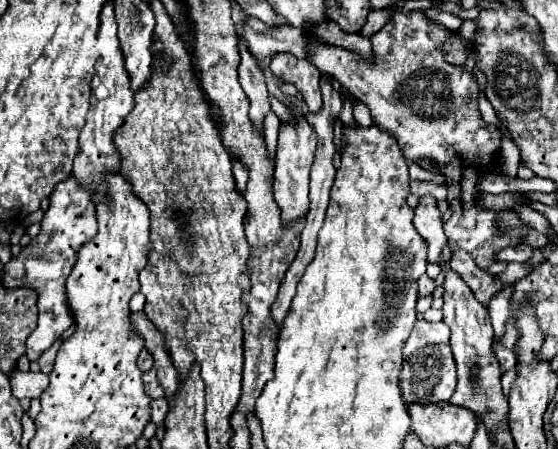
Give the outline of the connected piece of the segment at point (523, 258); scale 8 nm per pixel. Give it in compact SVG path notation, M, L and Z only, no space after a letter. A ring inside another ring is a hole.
M525 244L508 247L497 254L498 261L526 263L533 255L533 248Z

